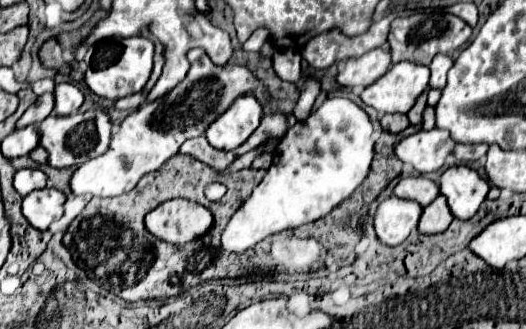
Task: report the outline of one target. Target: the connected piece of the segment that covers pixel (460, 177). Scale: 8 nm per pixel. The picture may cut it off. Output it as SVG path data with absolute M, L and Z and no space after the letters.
M467 165L449 167L441 175L439 187L441 187L441 195L447 197L447 205L449 205L451 213L453 213L453 217L457 217L457 219L471 219L477 213L479 205L485 201L487 193L489 193L489 183L483 177L479 177L479 173L475 169L471 169Z

